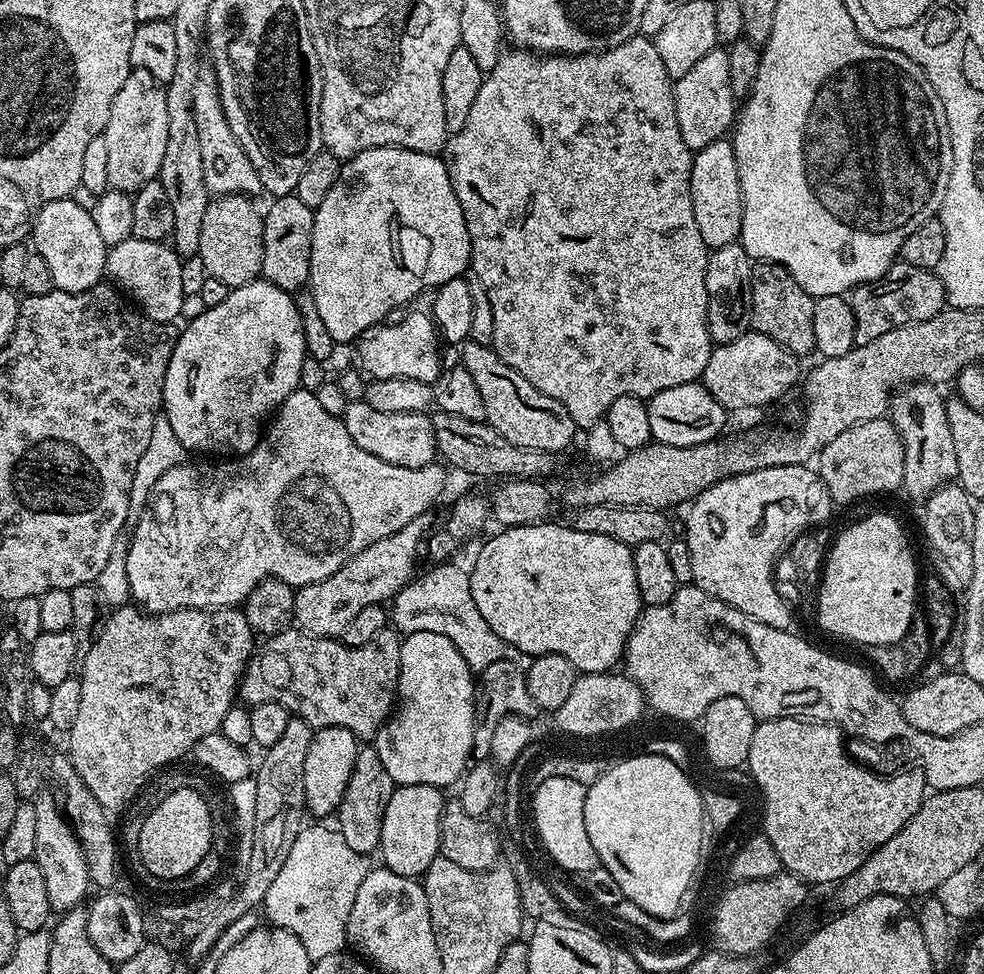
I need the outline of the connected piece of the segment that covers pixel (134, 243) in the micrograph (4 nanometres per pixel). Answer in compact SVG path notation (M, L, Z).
M133 238L113 244L108 249L106 272L111 283L152 320L157 320L159 324L171 325L172 319L180 316L185 298L181 283L182 260L177 256L176 249L167 243Z

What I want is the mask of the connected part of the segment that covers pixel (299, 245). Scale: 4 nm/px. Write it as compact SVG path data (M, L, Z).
M296 195L278 196L263 213L262 276L274 286L293 293L308 284L310 254L314 234L314 210Z

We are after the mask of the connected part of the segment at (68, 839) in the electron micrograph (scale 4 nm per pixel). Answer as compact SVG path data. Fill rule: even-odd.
M44 796L40 801L36 800L34 805L37 812L34 859L42 870L42 878L46 878L46 895L50 897L53 913L63 914L81 905L84 895L85 898L89 895L90 881L86 858L80 839L72 831L72 825L58 807L57 801L55 804L50 797Z

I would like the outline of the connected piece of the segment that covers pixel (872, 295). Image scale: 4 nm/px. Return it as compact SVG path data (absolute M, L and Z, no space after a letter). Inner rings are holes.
M897 262L888 269L882 278L866 282L852 289L852 339L856 344L874 342L874 338L886 334L895 328L901 328L914 322L926 322L934 314L943 312L946 307L944 287L935 271Z

